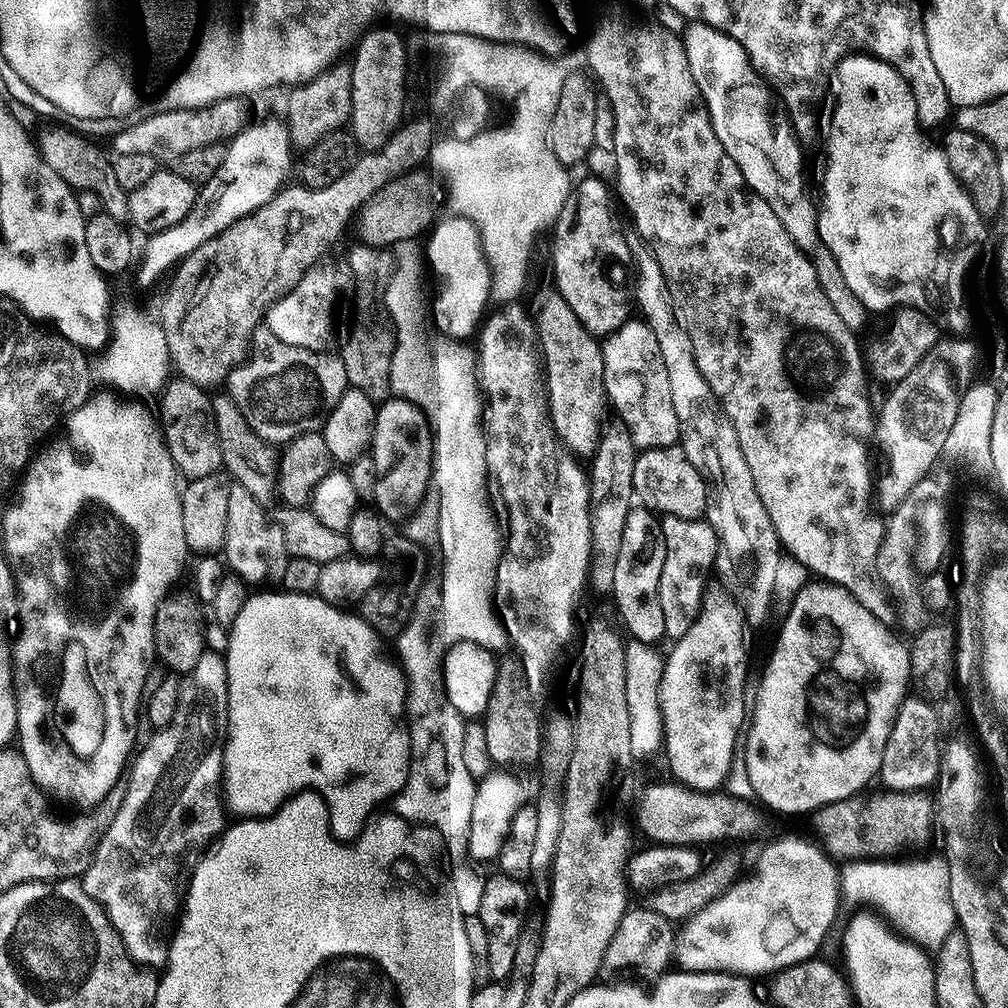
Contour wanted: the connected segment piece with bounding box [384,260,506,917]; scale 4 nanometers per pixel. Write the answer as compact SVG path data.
M404 260L401 264L397 263L392 269L392 277L386 286L386 294L384 295L388 307L388 319L392 321L394 335L396 338L396 346L392 349L392 361L390 362L390 378L388 379L388 386L393 397L401 400L408 400L411 404L416 405L425 417L432 418L432 415L437 412L438 415L444 416L444 424L440 420L432 420L430 424L430 431L432 433L432 479L428 486L428 493L424 495L424 502L416 509L414 513L414 520L417 520L420 525L412 524L406 528L406 535L415 541L428 540L432 536L432 532L436 532L436 544L440 547L440 588L436 588L432 592L432 597L429 598L428 604L424 602L417 603L414 609L414 615L407 624L404 625L402 631L395 637L396 648L400 651L398 655L398 663L404 670L404 679L408 682L408 702L406 705L406 727L408 730L408 737L412 743L412 761L410 762L410 770L408 771L408 781L406 786L394 798L394 811L397 816L406 818L418 824L427 824L436 829L440 833L440 839L443 847L446 849L446 856L452 859L452 873L449 871L446 876L447 883L450 885L450 899L456 908L463 916L479 916L480 907L482 906L482 890L484 889L485 877L479 876L474 869L464 864L466 854L469 855L470 849L468 846L468 835L470 834L470 810L474 810L474 794L476 793L477 781L472 779L470 774L466 772L465 762L462 759L462 738L466 725L465 717L458 714L458 710L454 710L454 706L450 706L450 698L446 694L446 686L444 685L444 659L450 650L450 646L454 646L458 642L466 642L467 640L479 641L480 636L500 636L505 635L506 628L500 625L500 620L496 617L496 612L492 609L494 605L495 574L498 570L498 564L502 551L502 532L499 528L496 529L496 524L492 521L492 514L488 510L488 502L484 498L484 488L486 489L488 481L488 470L486 468L486 460L484 458L484 431L482 429L482 400L478 393L478 385L476 377L471 371L468 372L456 360L448 360L443 364L438 357L432 353L432 348L428 345L428 328L426 323L426 304L420 301L420 272L411 264L410 261Z

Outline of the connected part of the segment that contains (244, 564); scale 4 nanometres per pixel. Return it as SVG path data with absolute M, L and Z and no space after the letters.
M238 483L231 485L222 556L227 567L248 586L262 583L271 574L272 564L278 563L280 556L288 556L282 530L270 519L269 513L268 516L264 513L264 509L265 505L256 500L244 486Z

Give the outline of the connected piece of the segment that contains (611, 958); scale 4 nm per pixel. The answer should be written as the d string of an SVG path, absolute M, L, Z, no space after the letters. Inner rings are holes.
M641 906L641 908L629 907L624 913L622 922L618 922L618 930L614 930L614 938L610 938L610 946L606 946L604 955L603 975L616 976L608 978L631 978L636 982L655 982L669 971L671 962L674 960L674 950L672 954L672 928L673 921L667 920L662 914L658 914L653 908Z

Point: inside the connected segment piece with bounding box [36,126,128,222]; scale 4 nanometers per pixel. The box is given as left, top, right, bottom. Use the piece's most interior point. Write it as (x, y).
(73, 157)

